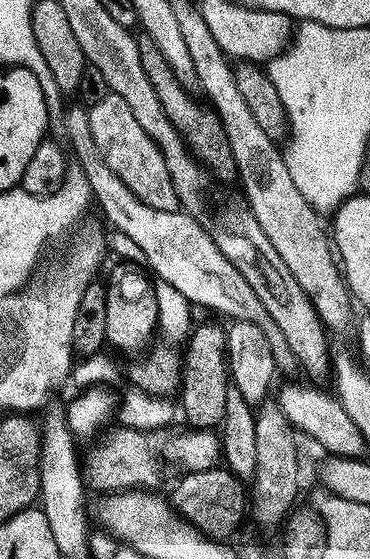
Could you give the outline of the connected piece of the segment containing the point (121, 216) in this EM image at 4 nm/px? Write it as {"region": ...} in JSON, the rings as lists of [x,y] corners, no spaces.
{"region":[[[69,103],[64,109],[63,135],[68,136],[72,148],[76,151],[75,163],[82,166],[86,178],[92,187],[92,198],[95,207],[104,211],[104,216],[113,224],[117,233],[130,238],[141,248],[143,263],[149,264],[151,275],[156,280],[168,282],[174,289],[187,298],[192,306],[201,304],[204,308],[221,308],[233,321],[245,320],[262,328],[262,333],[269,339],[270,348],[276,359],[276,367],[281,373],[297,367],[294,354],[282,335],[282,330],[266,314],[258,294],[250,290],[250,282],[238,274],[235,266],[228,261],[212,241],[212,235],[207,227],[197,217],[189,216],[183,210],[167,212],[154,210],[154,206],[143,204],[132,191],[110,170],[110,166],[100,155],[98,146],[94,142],[94,134],[90,130],[88,108],[83,103]]]}

